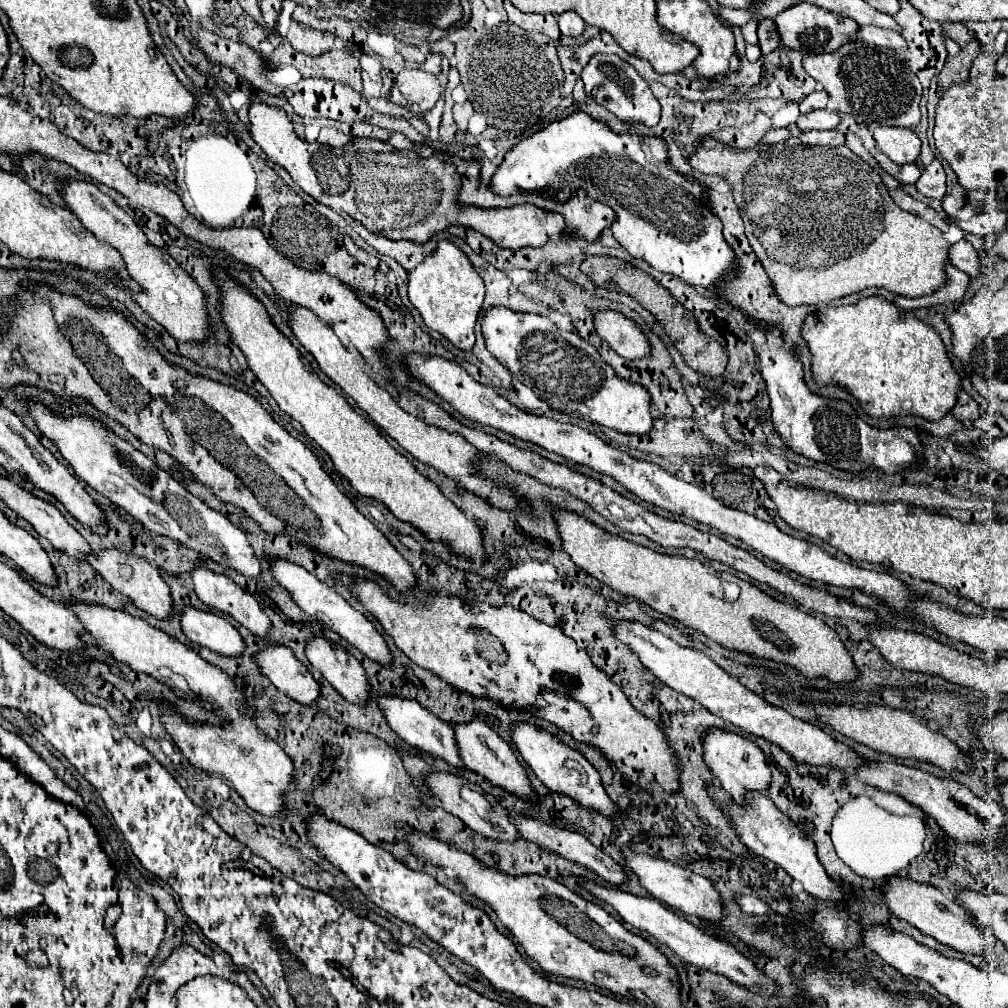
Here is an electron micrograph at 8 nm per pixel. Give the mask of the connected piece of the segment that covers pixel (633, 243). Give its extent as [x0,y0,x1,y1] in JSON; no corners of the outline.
[492,112,736,292]

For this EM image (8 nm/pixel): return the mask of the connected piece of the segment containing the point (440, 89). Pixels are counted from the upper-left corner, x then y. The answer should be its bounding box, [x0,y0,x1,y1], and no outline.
[394,66,444,114]

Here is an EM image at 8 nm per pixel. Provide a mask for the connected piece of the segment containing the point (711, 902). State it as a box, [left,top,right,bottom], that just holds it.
[622,848,722,920]

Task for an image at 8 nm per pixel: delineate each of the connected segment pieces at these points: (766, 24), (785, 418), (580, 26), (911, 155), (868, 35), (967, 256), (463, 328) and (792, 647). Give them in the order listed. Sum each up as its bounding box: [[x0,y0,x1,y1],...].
[[758,18,780,54],[744,320,922,474],[558,12,586,36],[874,128,920,164],[858,26,906,52],[950,240,982,278],[408,240,484,350],[550,506,858,682]]

